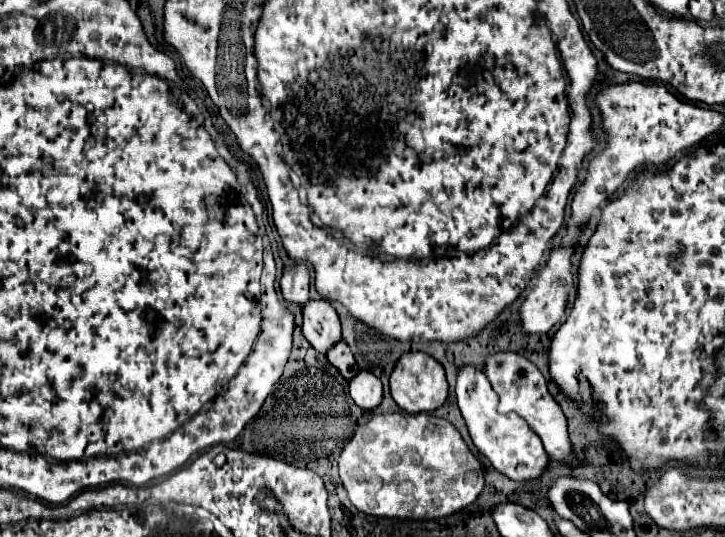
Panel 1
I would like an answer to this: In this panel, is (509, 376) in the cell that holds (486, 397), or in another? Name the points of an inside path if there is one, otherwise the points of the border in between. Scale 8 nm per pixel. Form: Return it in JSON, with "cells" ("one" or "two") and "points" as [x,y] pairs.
{"cells":"two","points":[[482,368],[494,392],[498,395],[499,411],[501,413],[516,412],[516,414],[524,418],[528,426],[540,437],[546,451]]}

